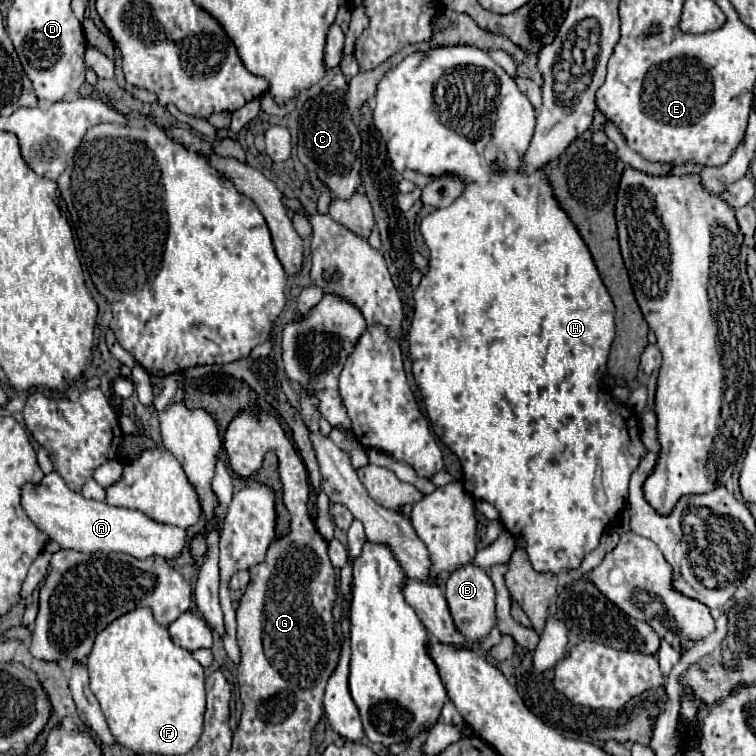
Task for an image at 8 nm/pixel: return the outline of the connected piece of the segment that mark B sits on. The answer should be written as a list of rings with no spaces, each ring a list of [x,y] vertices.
[[[465,564],[451,572],[445,580],[444,594],[447,596],[447,604],[455,622],[455,628],[469,640],[481,640],[485,638],[491,628],[495,626],[495,588],[489,578],[489,574],[475,566],[475,564]]]

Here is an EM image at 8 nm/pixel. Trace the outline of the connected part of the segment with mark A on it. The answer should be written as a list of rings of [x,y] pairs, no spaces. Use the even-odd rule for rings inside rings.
[[[57,472],[47,474],[37,488],[33,488],[31,484],[23,486],[21,504],[27,516],[65,550],[79,550],[79,552],[103,550],[107,554],[123,552],[143,560],[151,556],[177,558],[189,546],[189,538],[183,528],[155,522],[139,510],[115,508],[109,506],[107,502],[87,500],[81,494],[71,492]]]

